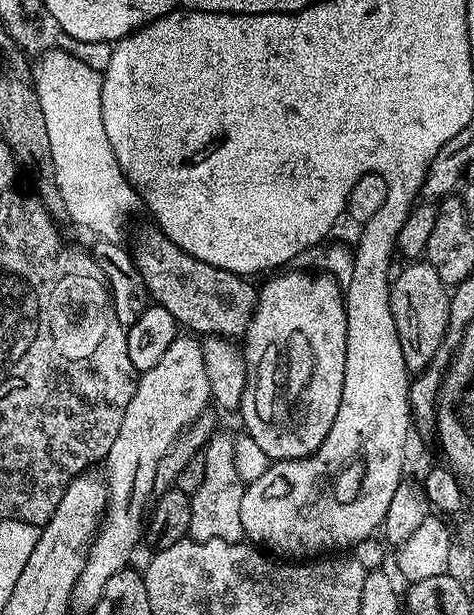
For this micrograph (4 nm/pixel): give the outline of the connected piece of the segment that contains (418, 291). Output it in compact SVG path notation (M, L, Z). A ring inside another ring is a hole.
M412 260L390 282L390 312L402 344L402 360L409 371L424 370L434 360L450 320L450 290L426 260Z

